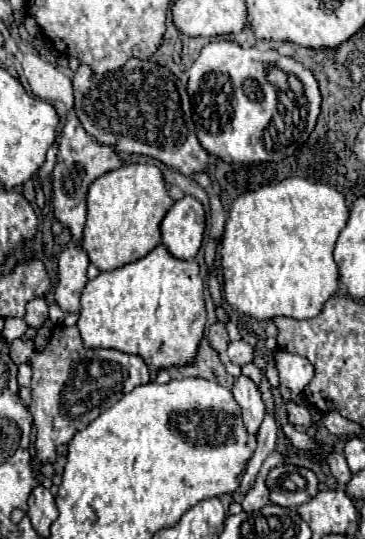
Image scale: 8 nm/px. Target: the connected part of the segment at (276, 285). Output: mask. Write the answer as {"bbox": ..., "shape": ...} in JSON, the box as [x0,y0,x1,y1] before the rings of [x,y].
{"bbox":[219,178,349,322],"shape":[[[285,178],[279,184],[267,184],[249,191],[233,200],[221,238],[219,270],[223,276],[223,298],[233,310],[259,322],[267,322],[277,316],[297,320],[317,316],[339,284],[333,246],[349,218],[343,194],[327,184],[313,184],[305,178]]]}

